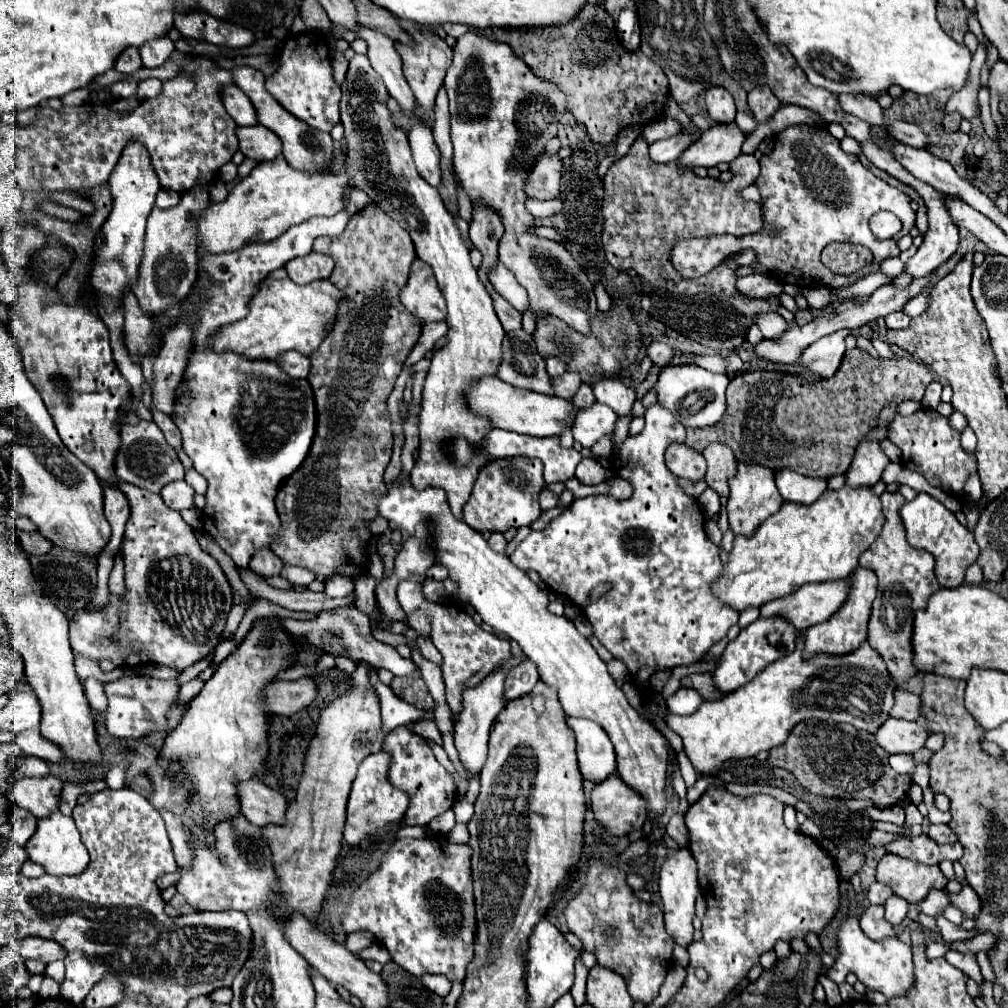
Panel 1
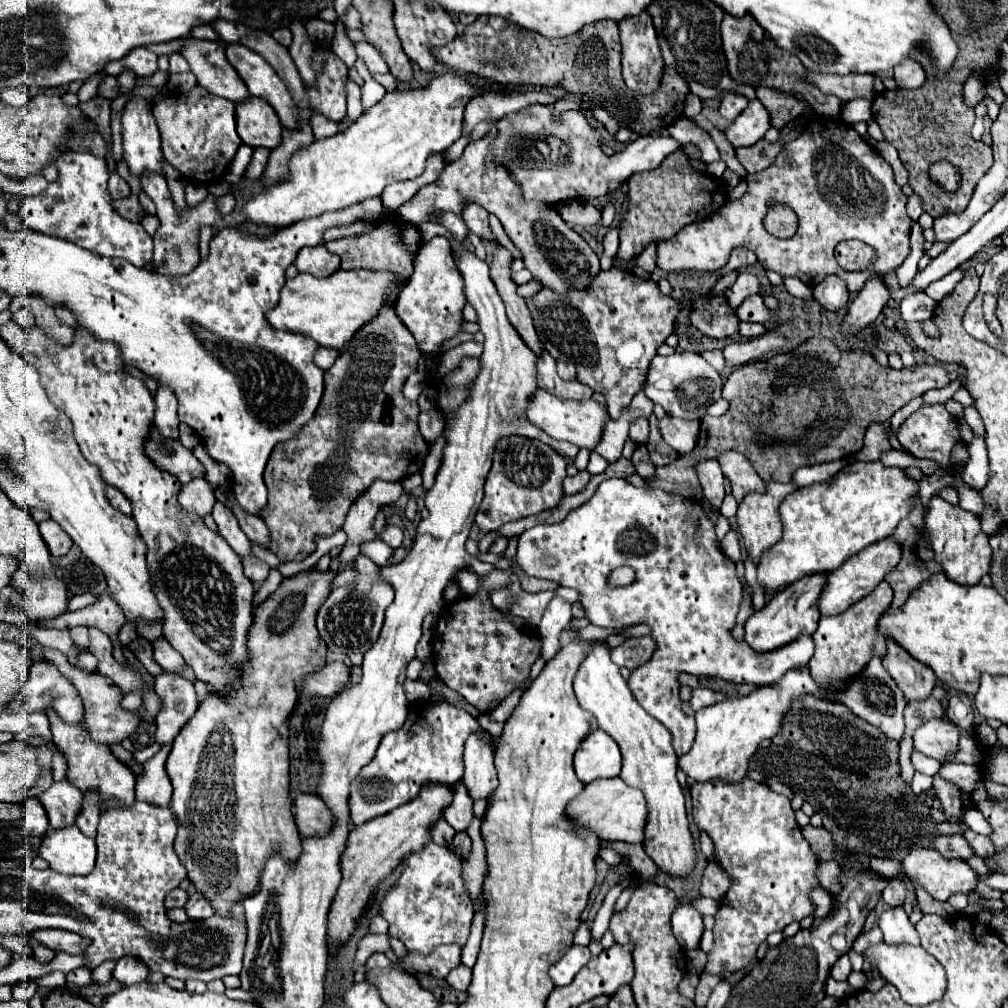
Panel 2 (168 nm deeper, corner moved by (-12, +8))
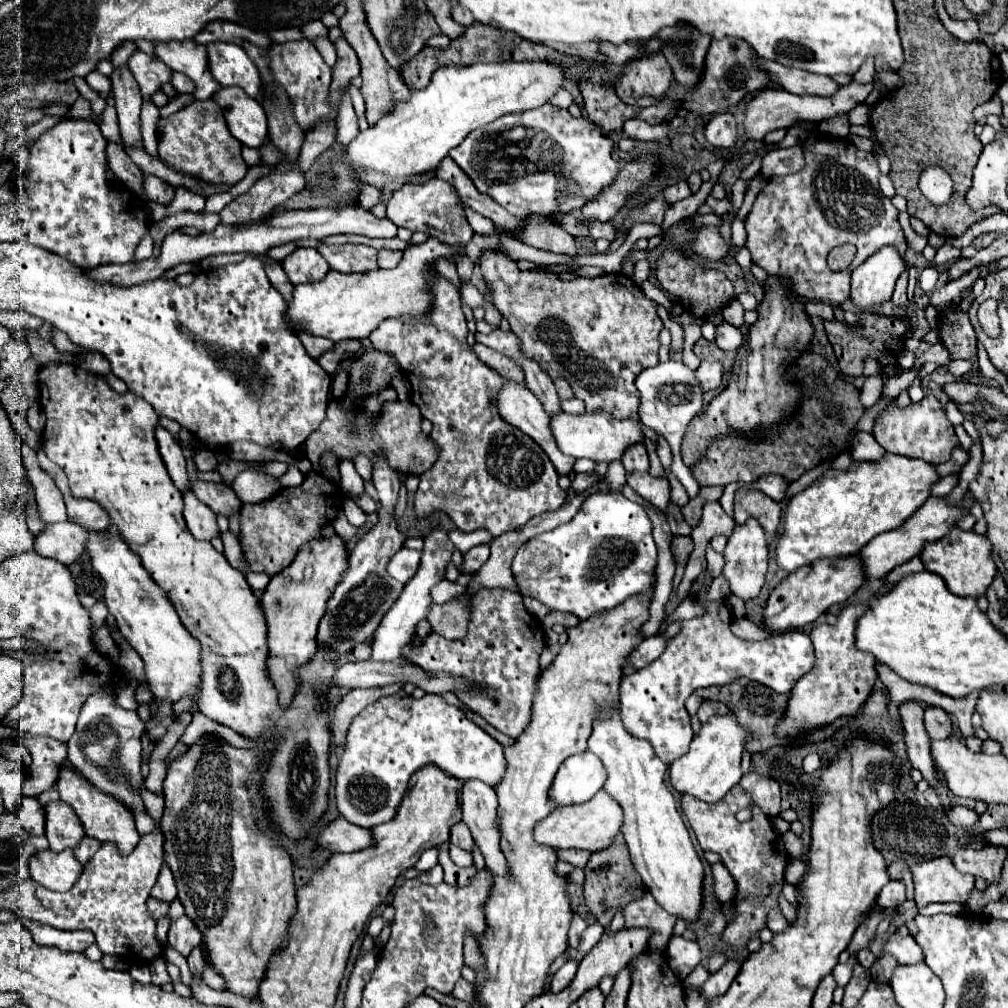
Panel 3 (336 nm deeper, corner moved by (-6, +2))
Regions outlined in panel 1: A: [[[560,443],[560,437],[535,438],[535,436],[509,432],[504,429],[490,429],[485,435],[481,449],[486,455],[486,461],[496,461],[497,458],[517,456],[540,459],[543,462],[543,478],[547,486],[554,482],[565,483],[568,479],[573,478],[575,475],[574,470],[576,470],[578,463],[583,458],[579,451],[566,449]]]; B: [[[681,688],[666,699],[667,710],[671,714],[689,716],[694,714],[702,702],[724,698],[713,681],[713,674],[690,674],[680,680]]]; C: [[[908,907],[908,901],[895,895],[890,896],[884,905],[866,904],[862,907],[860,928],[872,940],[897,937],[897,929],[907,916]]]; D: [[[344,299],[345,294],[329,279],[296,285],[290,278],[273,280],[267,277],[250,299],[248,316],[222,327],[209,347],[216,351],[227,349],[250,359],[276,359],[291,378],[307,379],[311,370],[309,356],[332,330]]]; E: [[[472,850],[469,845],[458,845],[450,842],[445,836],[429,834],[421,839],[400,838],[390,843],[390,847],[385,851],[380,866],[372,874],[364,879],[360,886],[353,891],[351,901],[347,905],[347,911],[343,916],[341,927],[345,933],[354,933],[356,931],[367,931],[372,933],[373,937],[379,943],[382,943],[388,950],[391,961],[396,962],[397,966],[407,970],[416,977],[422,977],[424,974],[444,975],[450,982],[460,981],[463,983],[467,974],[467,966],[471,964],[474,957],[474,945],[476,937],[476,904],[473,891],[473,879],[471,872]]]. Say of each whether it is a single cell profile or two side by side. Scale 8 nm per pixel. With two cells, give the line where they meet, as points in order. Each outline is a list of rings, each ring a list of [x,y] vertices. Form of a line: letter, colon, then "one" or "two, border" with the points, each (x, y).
A: one
B: two, border (681, 687), (695, 689), (705, 700)
C: two, border (884, 905), (884, 916), (897, 928)
D: two, border (308, 356), (296, 350), (289, 350), (284, 351), (275, 358)
E: one

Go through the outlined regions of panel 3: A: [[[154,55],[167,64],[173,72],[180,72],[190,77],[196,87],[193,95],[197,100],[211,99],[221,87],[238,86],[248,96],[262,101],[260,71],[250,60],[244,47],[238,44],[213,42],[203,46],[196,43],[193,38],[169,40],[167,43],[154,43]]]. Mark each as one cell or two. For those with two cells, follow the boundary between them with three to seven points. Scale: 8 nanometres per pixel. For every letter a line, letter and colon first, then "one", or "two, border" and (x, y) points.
A: two, border (206, 46), (207, 69), (211, 77), (221, 86)

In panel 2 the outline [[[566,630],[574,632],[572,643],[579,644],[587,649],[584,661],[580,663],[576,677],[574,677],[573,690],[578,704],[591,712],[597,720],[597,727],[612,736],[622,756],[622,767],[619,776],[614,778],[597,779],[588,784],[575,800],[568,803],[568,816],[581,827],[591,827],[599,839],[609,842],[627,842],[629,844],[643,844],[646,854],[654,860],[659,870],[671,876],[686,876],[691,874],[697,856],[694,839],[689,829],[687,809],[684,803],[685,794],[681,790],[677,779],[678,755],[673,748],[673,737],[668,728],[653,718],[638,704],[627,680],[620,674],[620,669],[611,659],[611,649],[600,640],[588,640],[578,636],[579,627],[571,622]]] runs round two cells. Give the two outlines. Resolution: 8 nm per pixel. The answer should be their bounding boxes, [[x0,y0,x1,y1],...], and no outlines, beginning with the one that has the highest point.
[[566,622,697,876],[568,778,648,843]]

